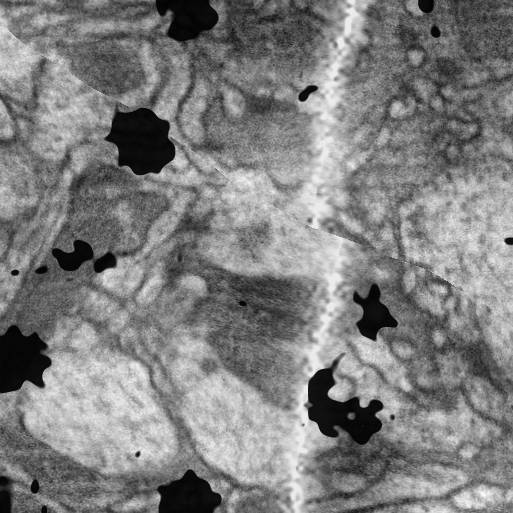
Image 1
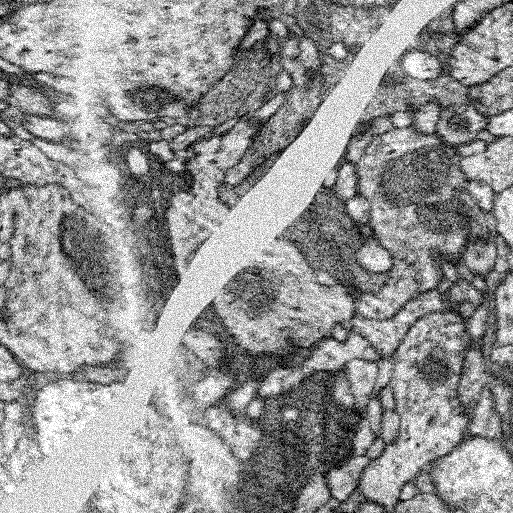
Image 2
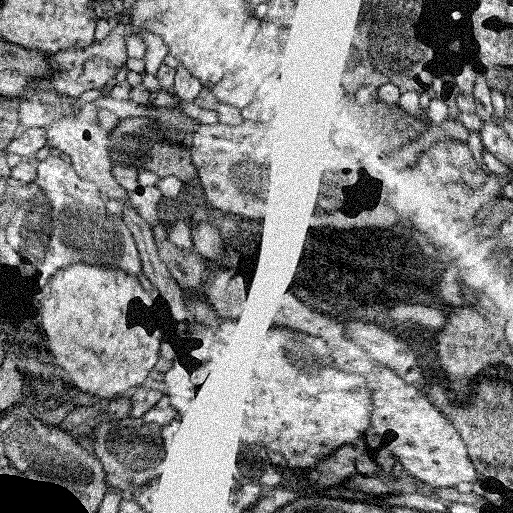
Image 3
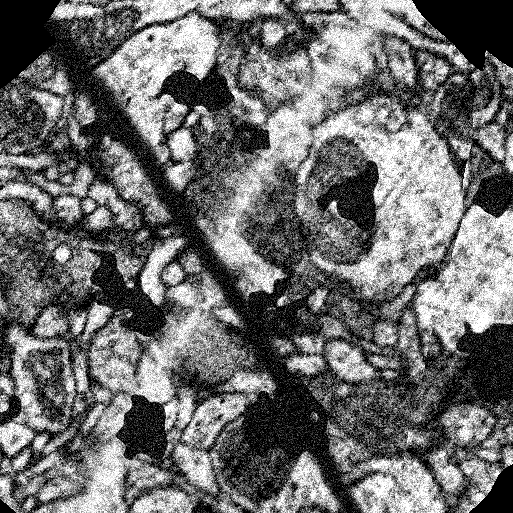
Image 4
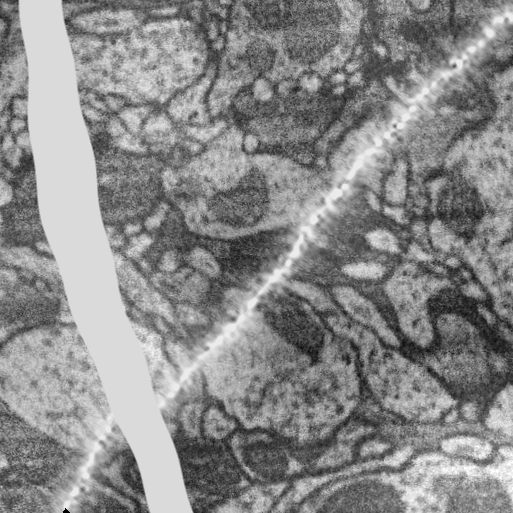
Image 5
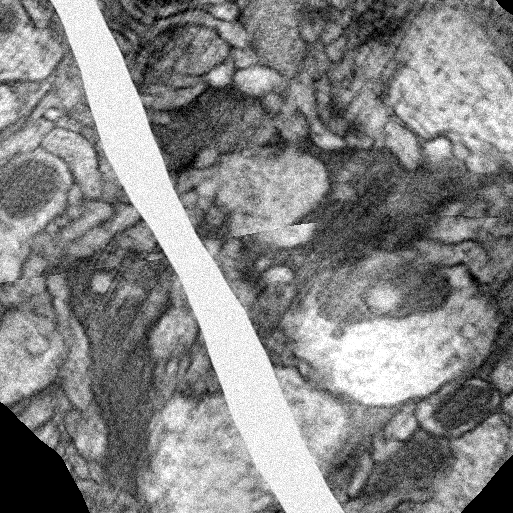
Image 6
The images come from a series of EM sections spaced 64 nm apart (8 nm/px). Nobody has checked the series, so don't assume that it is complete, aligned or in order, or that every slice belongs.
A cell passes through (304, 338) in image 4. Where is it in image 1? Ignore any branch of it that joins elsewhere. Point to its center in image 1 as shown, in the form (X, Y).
(158, 277)

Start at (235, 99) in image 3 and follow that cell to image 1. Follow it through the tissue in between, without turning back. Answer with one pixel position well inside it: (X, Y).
(164, 113)

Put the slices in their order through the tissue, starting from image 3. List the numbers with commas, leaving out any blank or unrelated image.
3, 5, 2, 1, 6, 4

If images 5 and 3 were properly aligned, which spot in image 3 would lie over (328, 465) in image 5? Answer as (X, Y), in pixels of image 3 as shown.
(303, 484)

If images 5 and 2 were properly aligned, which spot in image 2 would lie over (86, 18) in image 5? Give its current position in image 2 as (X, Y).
(473, 410)

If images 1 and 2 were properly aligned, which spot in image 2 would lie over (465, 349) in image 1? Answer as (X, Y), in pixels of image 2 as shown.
(37, 92)

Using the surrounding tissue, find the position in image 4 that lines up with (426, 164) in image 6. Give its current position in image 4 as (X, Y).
(198, 156)

